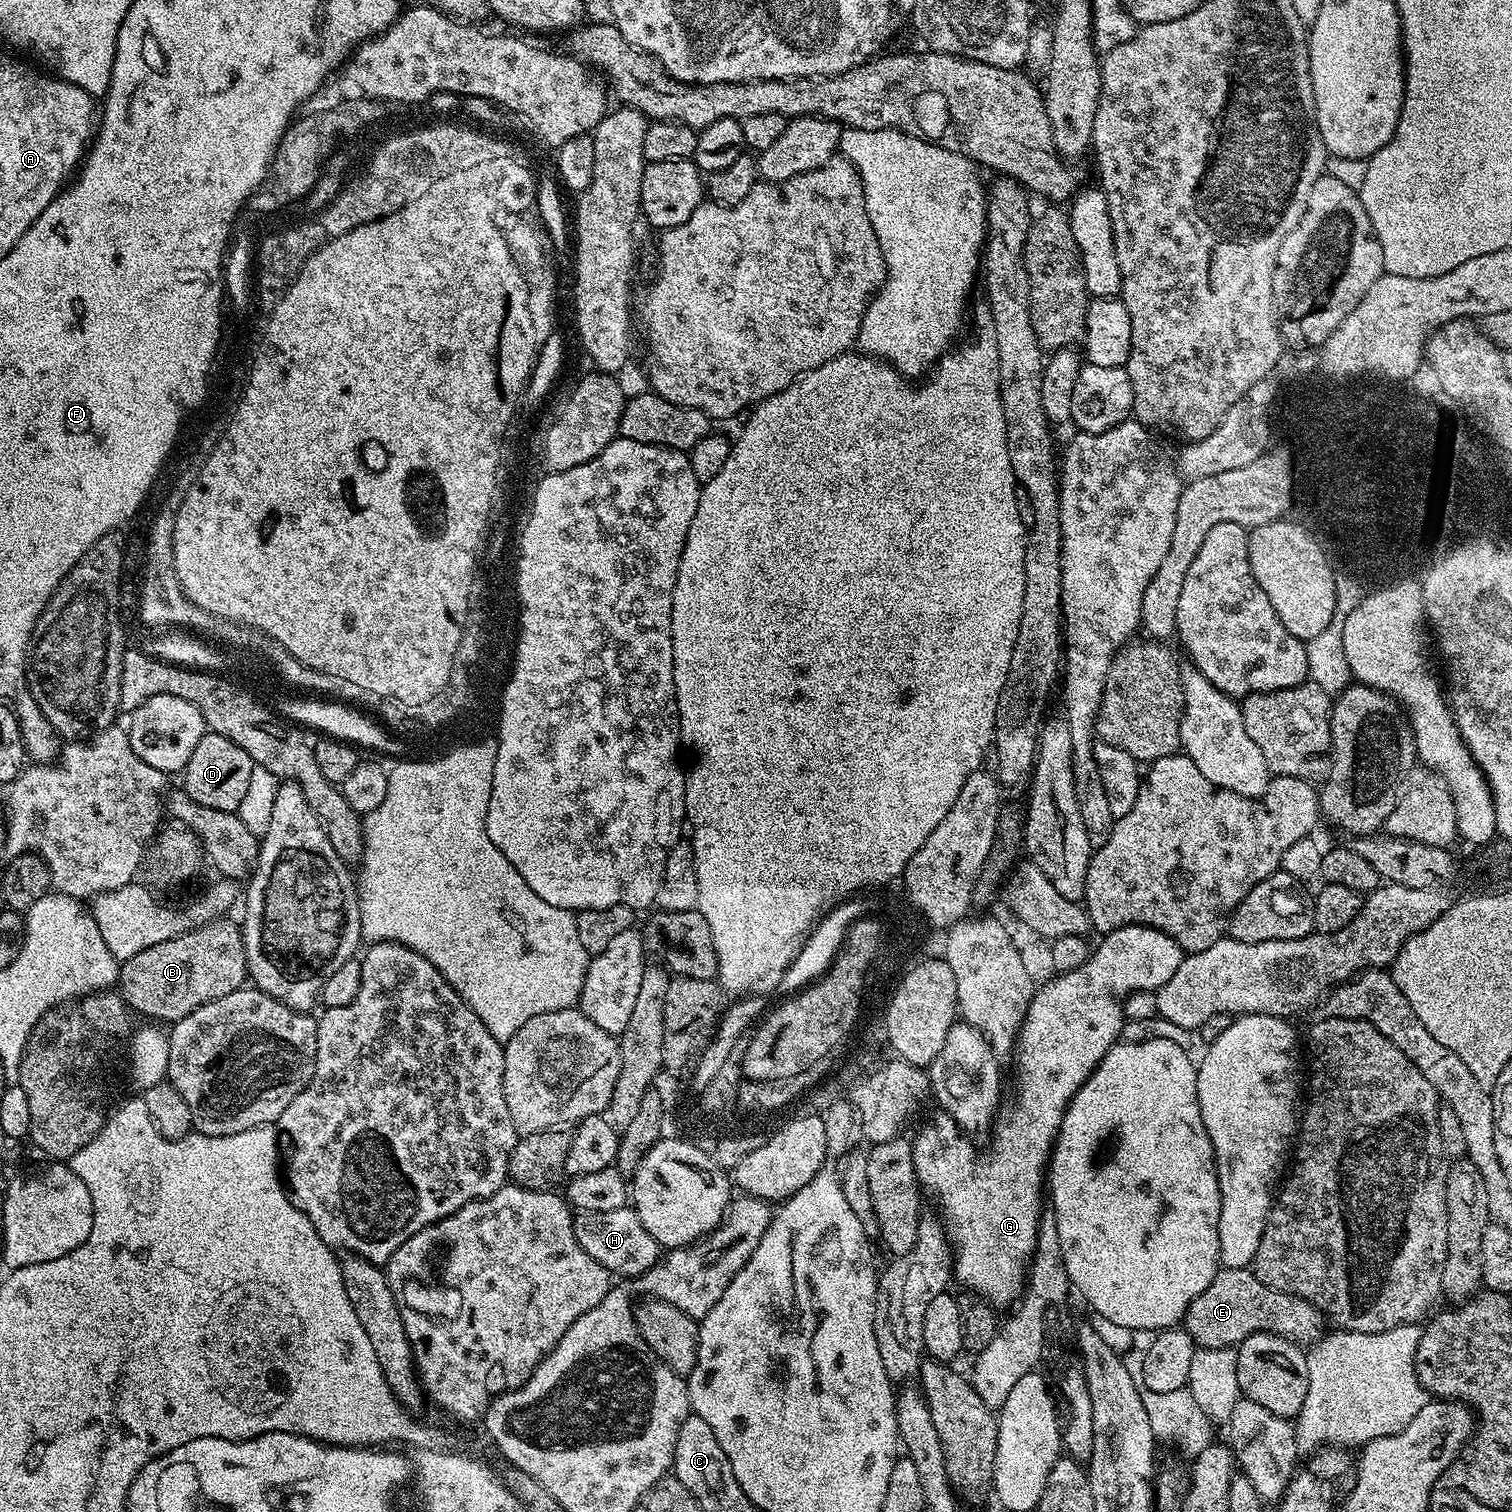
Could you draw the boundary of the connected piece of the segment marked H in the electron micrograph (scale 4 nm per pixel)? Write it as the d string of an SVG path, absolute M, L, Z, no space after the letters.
M630 1206L605 1212L576 1212L572 1218L574 1238L609 1274L643 1277L662 1255L660 1243L642 1226L638 1214Z

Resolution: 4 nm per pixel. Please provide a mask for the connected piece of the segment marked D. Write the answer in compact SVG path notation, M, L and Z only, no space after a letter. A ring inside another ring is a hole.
M205 731L204 736L198 738L198 746L194 746L194 754L190 754L190 762L184 767L182 789L202 806L239 813L253 767L250 754L246 754L242 746L230 742L230 738L222 734Z

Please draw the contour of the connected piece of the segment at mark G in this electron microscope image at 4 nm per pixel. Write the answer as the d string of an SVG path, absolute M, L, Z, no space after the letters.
M1131 924L1130 926L1122 926L1118 930L1107 933L1103 937L1104 940L1100 945L1091 949L1088 961L1078 970L1073 972L1061 972L1053 975L1053 980L1048 980L1044 985L1037 987L1032 994L1032 1000L1028 1003L1028 1009L1024 1015L1024 1021L1020 1027L1020 1035L1018 1043L1014 1049L1014 1061L1016 1060L1016 1072L1020 1075L1020 1093L1016 1096L1016 1109L1013 1110L1012 1116L1008 1112L1001 1111L995 1117L994 1127L991 1129L992 1145L981 1154L980 1160L976 1157L976 1148L971 1139L965 1133L961 1132L960 1127L954 1122L954 1118L950 1118L950 1114L943 1110L936 1110L936 1113L917 1130L916 1136L911 1137L912 1141L912 1157L914 1158L914 1174L916 1182L920 1185L925 1193L928 1192L932 1196L936 1196L936 1200L940 1203L939 1215L942 1217L942 1223L950 1237L951 1243L954 1245L954 1280L960 1283L961 1289L967 1290L969 1293L976 1293L977 1296L983 1297L991 1305L1002 1310L1007 1304L1015 1305L1020 1300L1025 1289L1026 1273L1029 1270L1029 1263L1036 1249L1036 1239L1038 1238L1039 1214L1042 1205L1046 1200L1046 1173L1050 1167L1050 1157L1056 1142L1056 1135L1060 1132L1062 1126L1062 1118L1064 1111L1068 1108L1068 1103L1074 1098L1074 1094L1078 1094L1078 1090L1090 1078L1090 1074L1102 1062L1102 1058L1110 1051L1113 1044L1121 1039L1121 1025L1119 1023L1112 1024L1112 1020L1108 1017L1108 1012L1104 1008L1100 1008L1100 1004L1096 1000L1104 1000L1113 992L1119 998L1128 996L1129 993L1148 991L1155 993L1166 982L1170 982L1170 978L1174 978L1174 970L1178 970L1178 966L1185 958L1185 952L1178 946L1178 942L1174 942L1174 938L1170 938L1164 932L1159 932L1156 928L1147 928L1141 924Z

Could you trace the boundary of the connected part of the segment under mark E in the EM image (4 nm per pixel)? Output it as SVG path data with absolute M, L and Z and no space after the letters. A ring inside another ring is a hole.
M1221 1267L1214 1274L1210 1286L1206 1286L1206 1290L1190 1302L1182 1327L1190 1334L1197 1349L1235 1349L1255 1332L1273 1332L1295 1340L1301 1346L1308 1346L1325 1335L1326 1321L1310 1302L1266 1286L1266 1282L1259 1280L1251 1267Z

